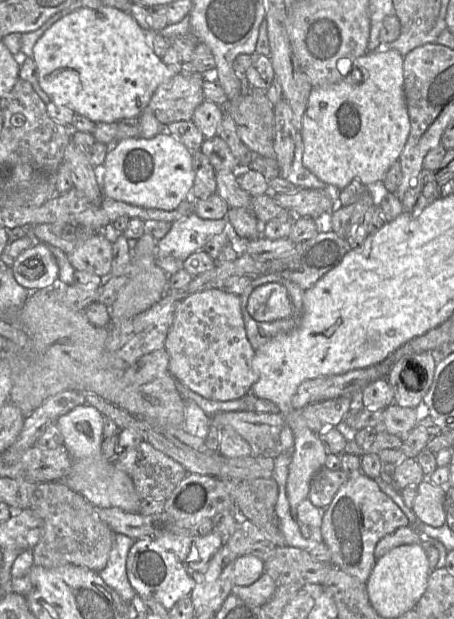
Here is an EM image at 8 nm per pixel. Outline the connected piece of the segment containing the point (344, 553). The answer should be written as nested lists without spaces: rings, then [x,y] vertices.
[[[355,471],[341,486],[327,507],[321,524],[323,541],[331,550],[331,563],[347,574],[367,582],[375,565],[375,547],[386,535],[409,526],[400,507],[379,487],[375,479]]]

